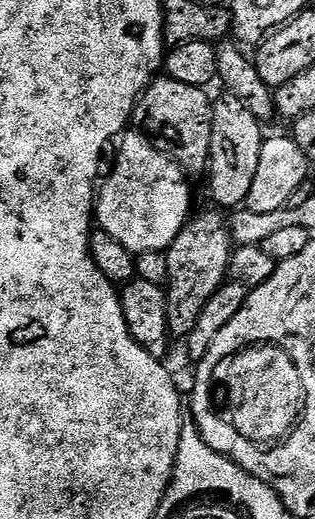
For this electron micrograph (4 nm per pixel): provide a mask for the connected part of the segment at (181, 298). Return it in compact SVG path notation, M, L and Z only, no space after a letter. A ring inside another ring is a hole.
M212 210L194 214L165 252L169 273L167 313L169 334L173 337L188 337L191 329L195 329L195 321L199 321L199 313L203 313L207 301L215 297L229 274L229 262L235 250L233 236L226 216L221 216L224 214L220 210Z

